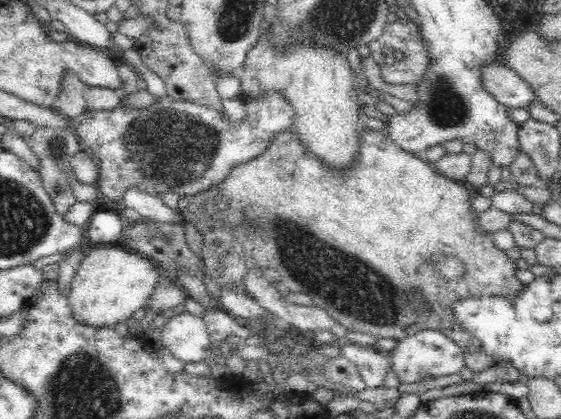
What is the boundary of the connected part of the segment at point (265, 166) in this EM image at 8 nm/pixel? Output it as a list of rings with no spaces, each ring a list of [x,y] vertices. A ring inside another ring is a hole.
[[[289,128],[288,130],[281,130],[279,134],[275,134],[275,136],[271,138],[271,144],[269,144],[261,154],[253,156],[251,160],[245,160],[245,162],[235,164],[235,166],[231,168],[231,172],[229,172],[227,178],[221,180],[221,184],[211,186],[211,188],[199,192],[199,194],[183,194],[183,196],[180,196],[178,210],[182,214],[183,220],[188,222],[189,226],[194,224],[197,231],[203,235],[204,242],[201,242],[203,244],[203,257],[209,275],[211,275],[211,278],[220,288],[232,287],[243,293],[245,286],[243,285],[242,277],[250,269],[259,267],[263,276],[267,278],[267,281],[271,282],[271,285],[273,285],[279,293],[283,294],[283,297],[291,293],[308,294],[311,299],[313,299],[312,306],[323,308],[332,320],[342,324],[349,332],[365,332],[377,338],[397,338],[399,341],[403,341],[405,337],[409,337],[421,330],[433,329],[439,330],[439,332],[443,332],[445,336],[452,338],[463,349],[464,353],[479,351],[481,343],[479,343],[477,339],[472,338],[471,334],[467,333],[459,323],[456,323],[456,319],[452,314],[453,304],[456,304],[463,298],[481,297],[484,295],[491,297],[513,297],[514,295],[520,294],[524,285],[515,277],[515,272],[518,270],[515,262],[507,256],[505,251],[503,252],[503,250],[499,250],[499,248],[495,246],[492,236],[475,230],[473,218],[477,212],[471,211],[471,207],[469,207],[469,198],[475,192],[468,185],[439,174],[434,169],[433,164],[427,162],[422,155],[414,155],[411,152],[399,148],[399,145],[395,144],[385,132],[377,129],[366,128],[359,132],[359,152],[357,153],[359,153],[359,156],[357,156],[357,160],[355,160],[355,164],[353,164],[353,168],[351,168],[349,172],[335,170],[335,168],[331,168],[326,162],[323,162],[316,154],[310,152]],[[228,208],[237,209],[237,211],[246,213],[248,219],[258,218],[258,222],[260,222],[260,226],[263,228],[263,234],[261,234],[259,242],[257,242],[254,236],[247,234],[245,229],[241,227],[241,224],[237,224],[237,226],[224,224],[221,214]],[[434,254],[453,255],[453,257],[461,260],[461,262],[465,264],[467,274],[454,282],[445,282],[441,276],[433,274],[433,272],[425,266],[425,258],[429,258],[429,256],[433,257]]]

